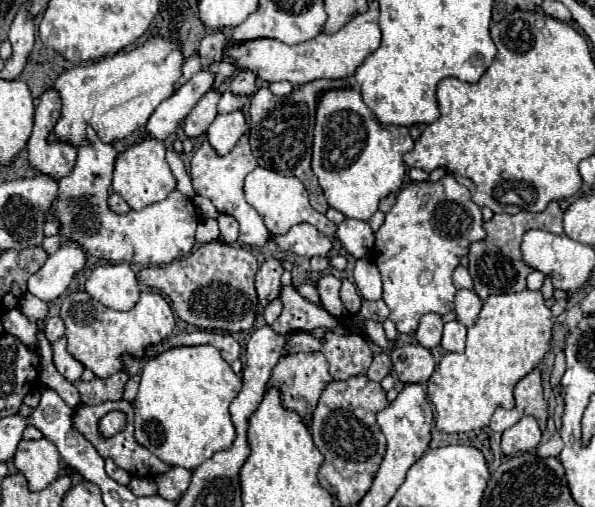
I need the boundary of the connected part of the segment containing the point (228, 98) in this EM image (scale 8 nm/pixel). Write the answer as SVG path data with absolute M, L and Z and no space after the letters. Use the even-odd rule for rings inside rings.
M226 89L222 93L222 99L218 103L218 113L232 113L232 111L238 111L244 107L248 97L242 97L242 95L234 95L230 89Z

